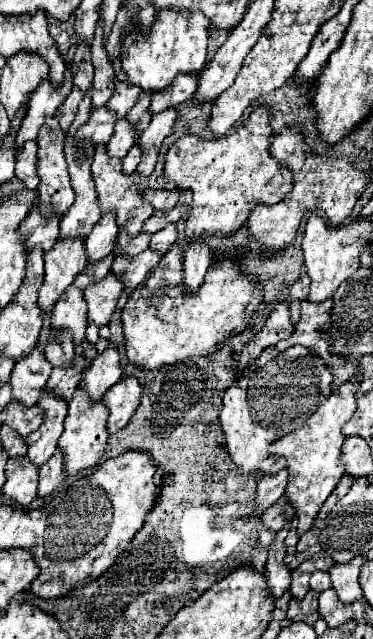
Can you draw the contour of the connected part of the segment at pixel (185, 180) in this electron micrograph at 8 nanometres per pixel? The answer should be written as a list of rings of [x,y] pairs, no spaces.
[[[256,107],[248,119],[240,121],[236,131],[230,131],[228,135],[220,139],[202,139],[196,135],[184,135],[180,137],[166,153],[166,163],[164,163],[164,177],[168,183],[176,183],[176,189],[180,193],[190,191],[192,193],[192,207],[190,215],[186,219],[186,237],[204,237],[204,235],[222,235],[228,237],[230,233],[238,231],[246,219],[248,213],[256,205],[272,205],[284,199],[284,195],[292,189],[292,173],[282,167],[276,159],[270,157],[270,123],[268,123],[268,109],[266,107]]]

